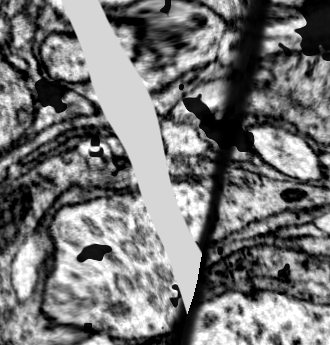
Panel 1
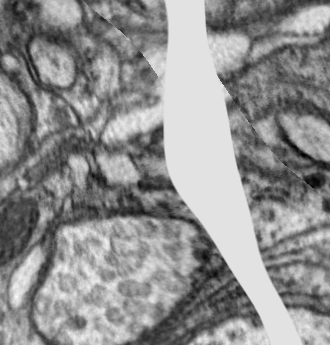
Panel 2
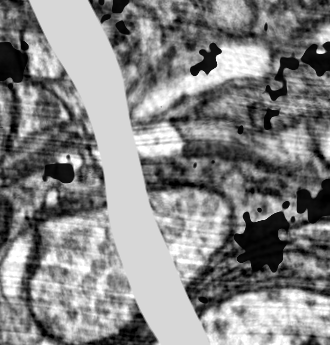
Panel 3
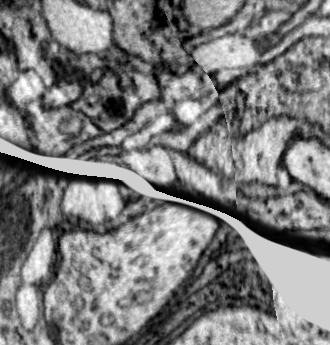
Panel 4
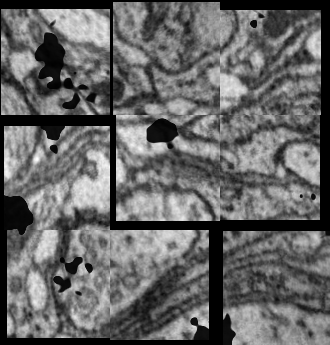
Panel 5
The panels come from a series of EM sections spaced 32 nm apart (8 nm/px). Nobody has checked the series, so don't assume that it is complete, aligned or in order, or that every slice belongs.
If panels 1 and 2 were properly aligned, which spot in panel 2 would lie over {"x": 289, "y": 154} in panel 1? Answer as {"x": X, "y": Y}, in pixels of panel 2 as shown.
{"x": 311, "y": 132}

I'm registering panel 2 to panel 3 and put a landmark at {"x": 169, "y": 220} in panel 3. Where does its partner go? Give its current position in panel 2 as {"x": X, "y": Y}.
{"x": 132, "y": 245}

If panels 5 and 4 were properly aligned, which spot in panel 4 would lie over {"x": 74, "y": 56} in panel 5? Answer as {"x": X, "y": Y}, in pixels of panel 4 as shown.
{"x": 79, "y": 72}

